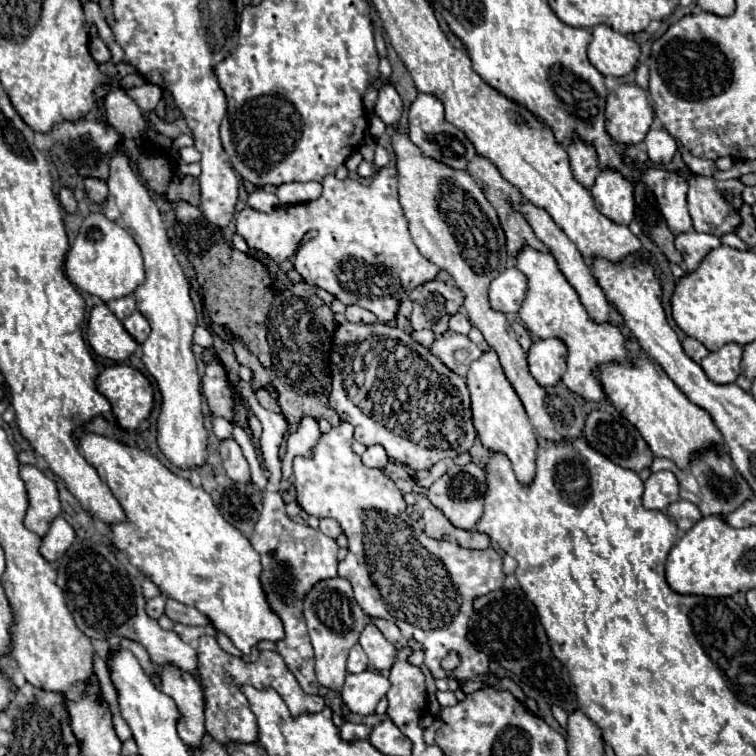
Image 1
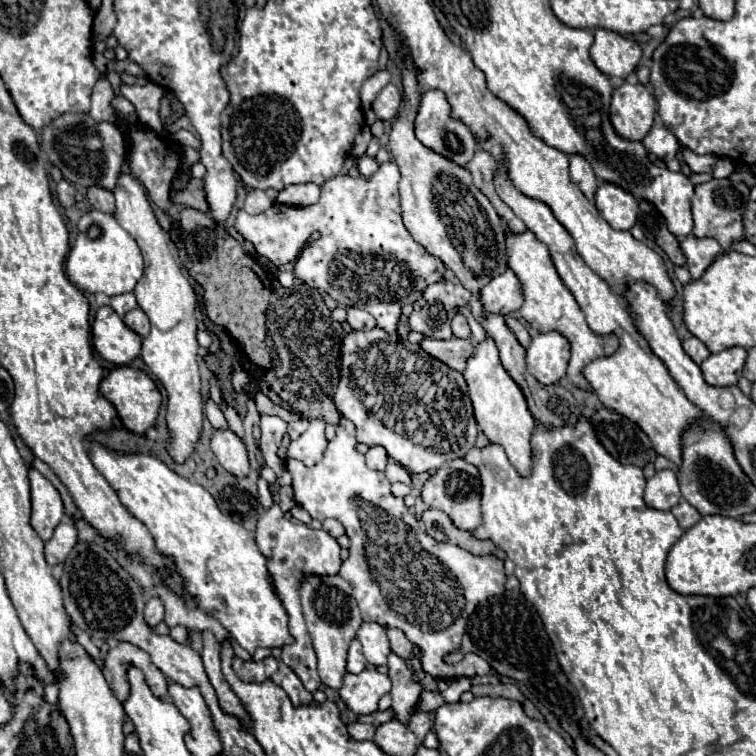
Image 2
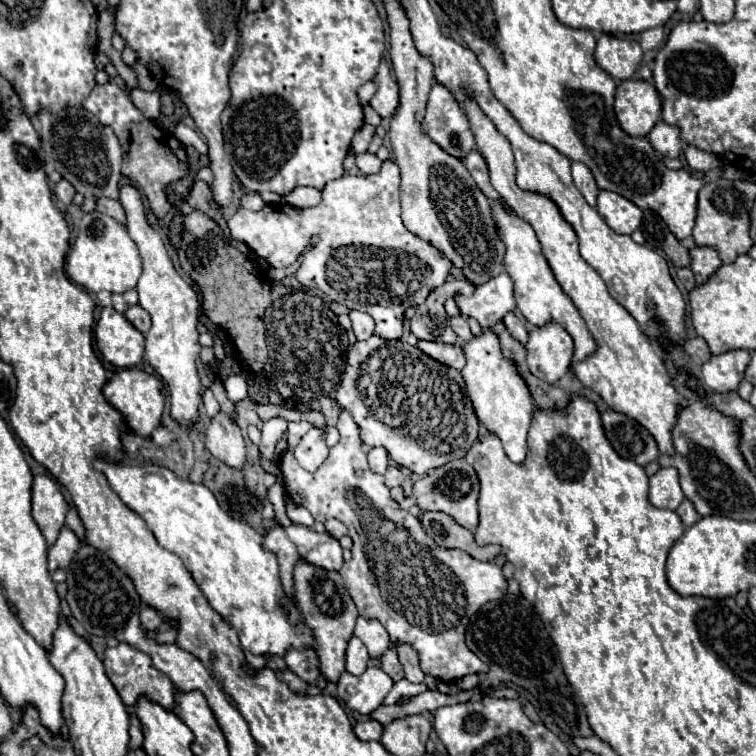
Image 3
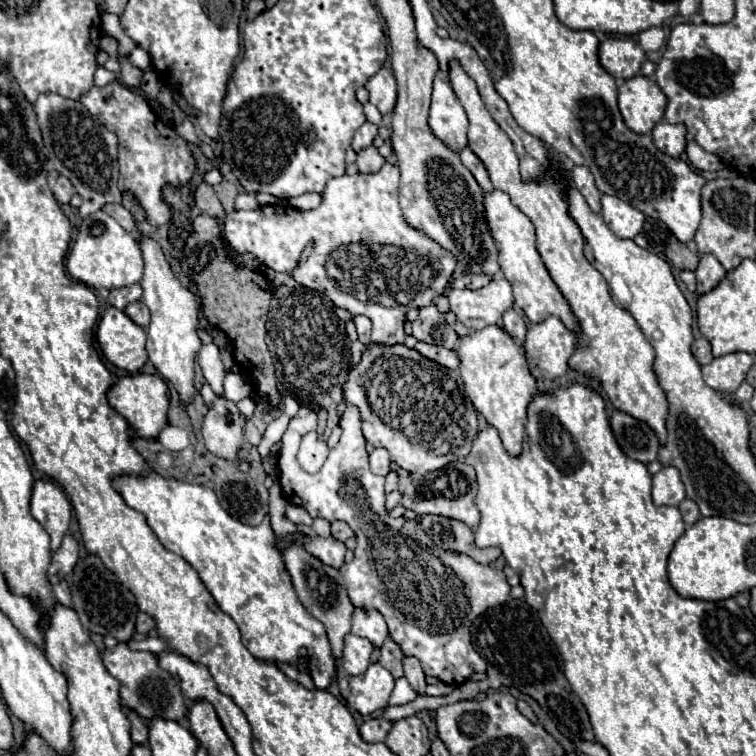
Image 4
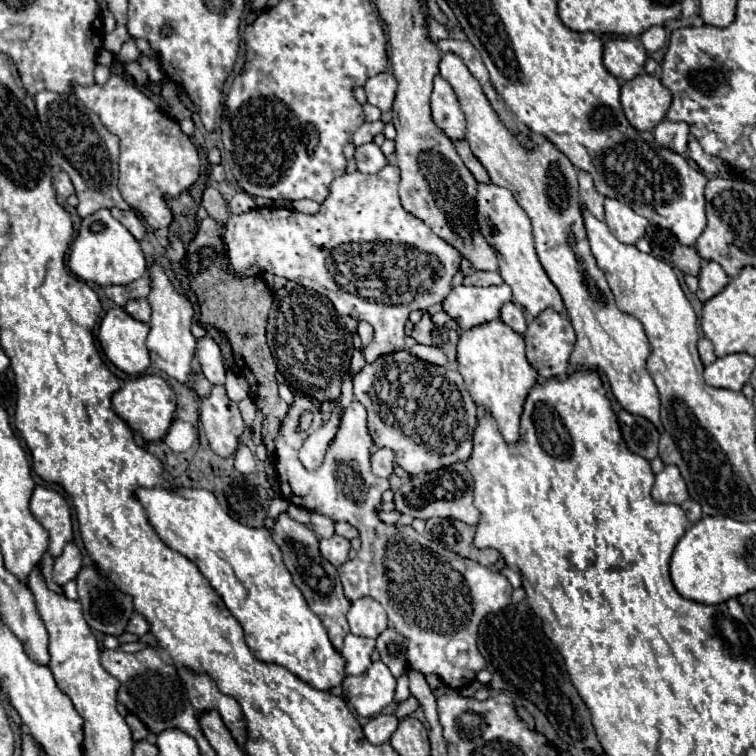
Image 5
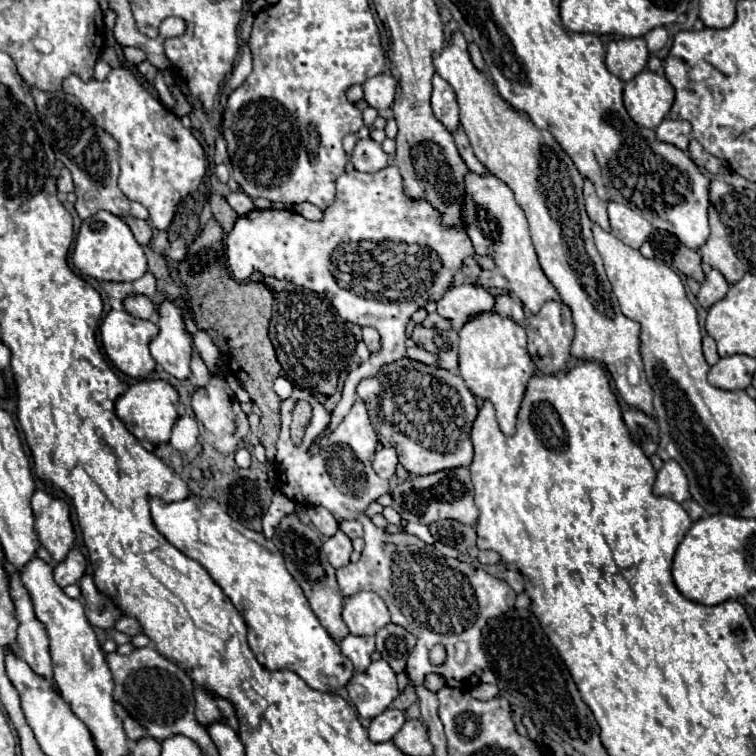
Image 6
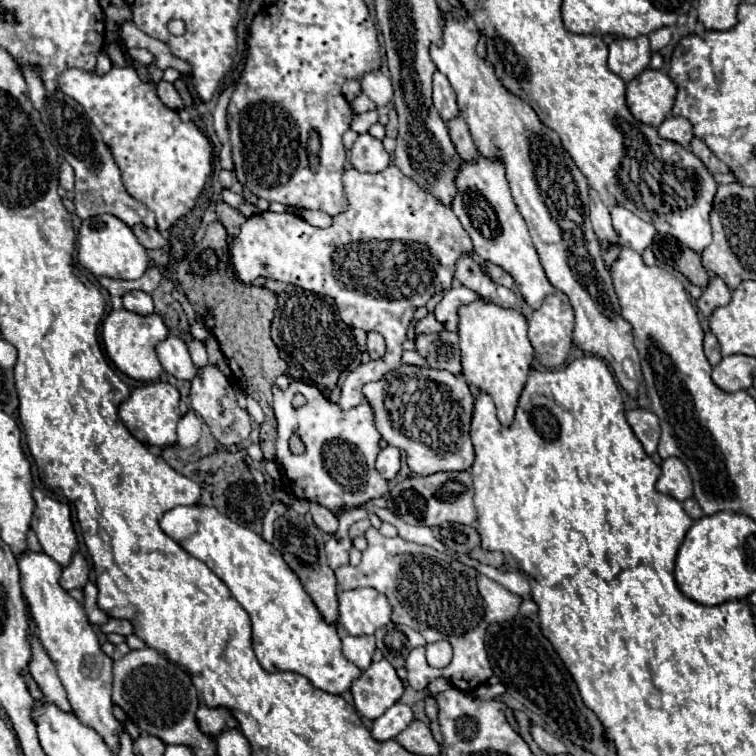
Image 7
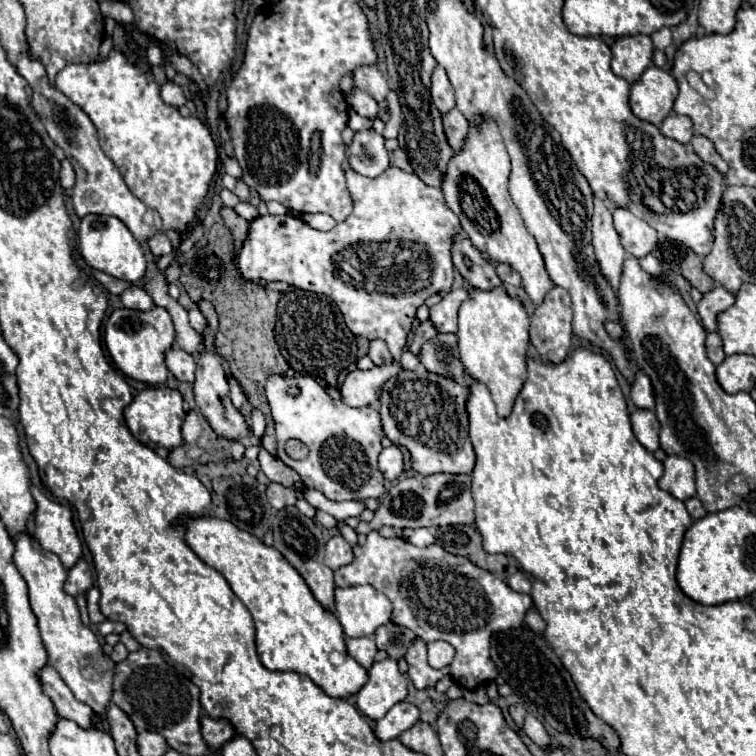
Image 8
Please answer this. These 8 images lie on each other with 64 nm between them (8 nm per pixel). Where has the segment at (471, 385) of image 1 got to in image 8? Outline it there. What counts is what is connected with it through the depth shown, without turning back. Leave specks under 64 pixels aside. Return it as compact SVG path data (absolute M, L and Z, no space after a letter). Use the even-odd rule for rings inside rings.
M470 288L470 292L472 292L472 296L460 306L460 312L458 312L458 334L456 336L458 336L460 360L470 378L484 382L488 386L488 390L496 402L498 416L506 418L506 416L510 416L514 400L526 380L526 358L528 358L528 350L530 350L530 342L528 342L530 318L526 314L526 310L522 308L522 304L518 302L518 298L510 298L500 288L492 290L492 292L476 292L474 288Z

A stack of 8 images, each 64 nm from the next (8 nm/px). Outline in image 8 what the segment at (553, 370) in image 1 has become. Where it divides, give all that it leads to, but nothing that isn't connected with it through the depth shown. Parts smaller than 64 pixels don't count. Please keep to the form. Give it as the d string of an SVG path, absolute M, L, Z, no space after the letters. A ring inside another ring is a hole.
M552 288L530 318L530 342L544 362L562 362L572 344L572 300L564 288Z

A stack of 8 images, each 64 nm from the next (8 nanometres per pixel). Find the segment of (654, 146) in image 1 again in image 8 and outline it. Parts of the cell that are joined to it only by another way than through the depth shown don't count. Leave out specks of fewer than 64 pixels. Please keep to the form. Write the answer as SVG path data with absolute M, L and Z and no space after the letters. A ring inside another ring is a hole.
M670 114L662 126L660 126L660 132L666 136L666 138L674 138L678 140L680 144L688 144L694 136L694 130L692 130L692 120L688 120L688 116L680 116L680 114Z

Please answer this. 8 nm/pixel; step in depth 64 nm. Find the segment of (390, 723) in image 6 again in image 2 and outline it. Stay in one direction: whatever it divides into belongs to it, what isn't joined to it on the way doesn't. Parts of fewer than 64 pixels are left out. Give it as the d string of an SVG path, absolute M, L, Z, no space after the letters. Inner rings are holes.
M352 722L346 728L354 740L372 740L374 732L376 732L376 728L372 724L360 724L360 722Z

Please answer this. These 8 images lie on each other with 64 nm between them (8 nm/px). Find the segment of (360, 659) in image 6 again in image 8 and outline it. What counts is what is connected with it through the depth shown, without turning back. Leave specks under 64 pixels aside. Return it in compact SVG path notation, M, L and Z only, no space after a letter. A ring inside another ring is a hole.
M362 636L362 638L346 638L346 650L348 654L364 668L370 668L376 654L374 636Z

